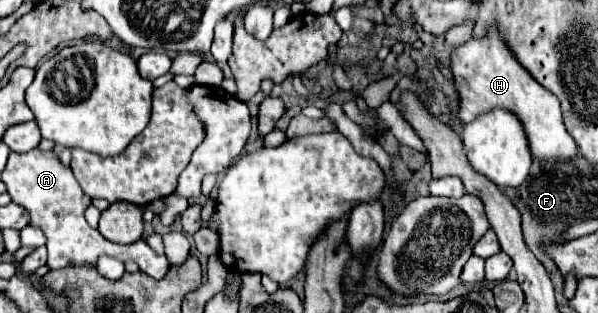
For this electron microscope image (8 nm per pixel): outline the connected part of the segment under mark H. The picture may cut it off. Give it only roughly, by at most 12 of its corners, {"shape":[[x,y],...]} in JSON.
{"shape":[[491,31],[451,55],[459,119],[493,109],[523,125],[531,157],[579,155],[559,99]]}

